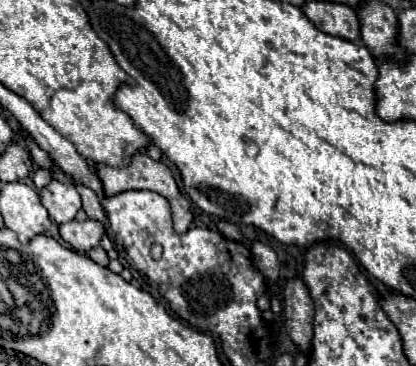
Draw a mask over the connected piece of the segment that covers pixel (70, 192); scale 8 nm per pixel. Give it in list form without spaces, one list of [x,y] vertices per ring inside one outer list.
[[[55,178],[49,182],[47,188],[41,190],[41,200],[43,206],[49,210],[49,216],[57,224],[75,220],[77,212],[81,210],[81,196],[77,188],[69,182],[59,182]]]

